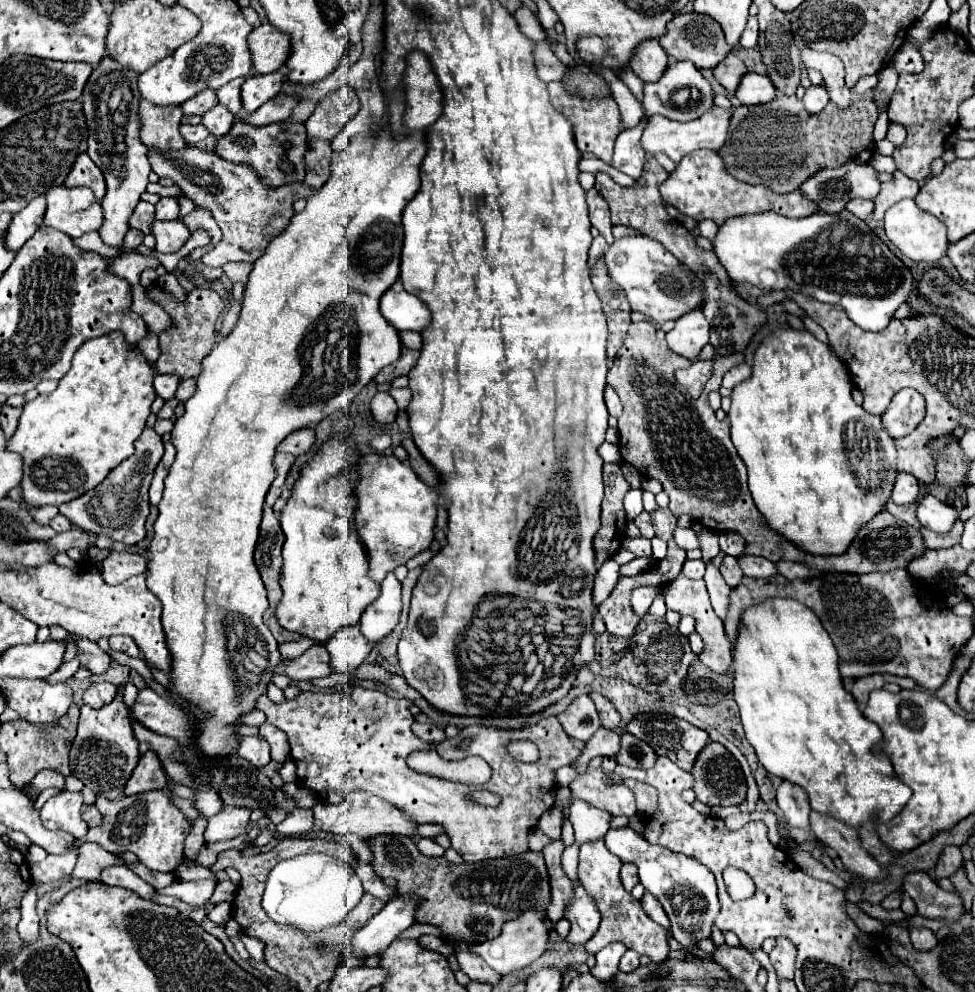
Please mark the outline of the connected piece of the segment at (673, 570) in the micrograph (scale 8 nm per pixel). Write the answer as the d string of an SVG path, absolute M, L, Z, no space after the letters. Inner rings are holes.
M673 539L669 540L667 545L666 556L661 561L655 561L649 569L645 569L645 583L647 585L671 583L682 571L687 559L686 551L680 548Z

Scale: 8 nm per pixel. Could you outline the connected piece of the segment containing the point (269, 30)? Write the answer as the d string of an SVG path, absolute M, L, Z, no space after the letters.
M263 23L251 31L249 49L253 55L253 67L263 75L273 73L285 65L291 53L291 43L283 31L271 23Z

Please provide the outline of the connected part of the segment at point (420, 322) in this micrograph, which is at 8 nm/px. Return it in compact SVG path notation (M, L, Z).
M395 281L381 297L381 315L397 331L421 331L431 321L429 307L415 295L407 293L401 281Z

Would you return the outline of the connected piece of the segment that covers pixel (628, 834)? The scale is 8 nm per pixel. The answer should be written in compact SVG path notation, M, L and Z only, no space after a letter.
M631 827L609 829L605 835L605 845L621 861L625 861L625 863L631 861L639 867L639 879L641 879L643 887L649 893L653 893L657 897L657 901L663 905L663 909L671 921L671 933L681 945L695 947L695 941L711 937L711 927L713 927L713 921L719 911L719 901L717 901L715 877L705 865L701 865L693 857L673 853L661 845L647 843Z

